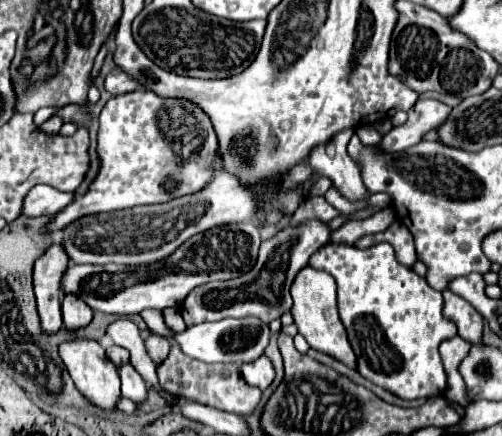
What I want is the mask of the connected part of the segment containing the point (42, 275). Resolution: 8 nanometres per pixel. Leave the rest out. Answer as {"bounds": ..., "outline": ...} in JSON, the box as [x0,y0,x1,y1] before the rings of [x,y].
{"bounds":[33,242,69,334],"outline":[[[55,242],[49,250],[35,262],[33,268],[33,288],[37,298],[37,312],[41,318],[41,330],[45,334],[55,334],[63,326],[61,318],[61,270],[65,270],[69,258],[65,258],[65,250]]]}

